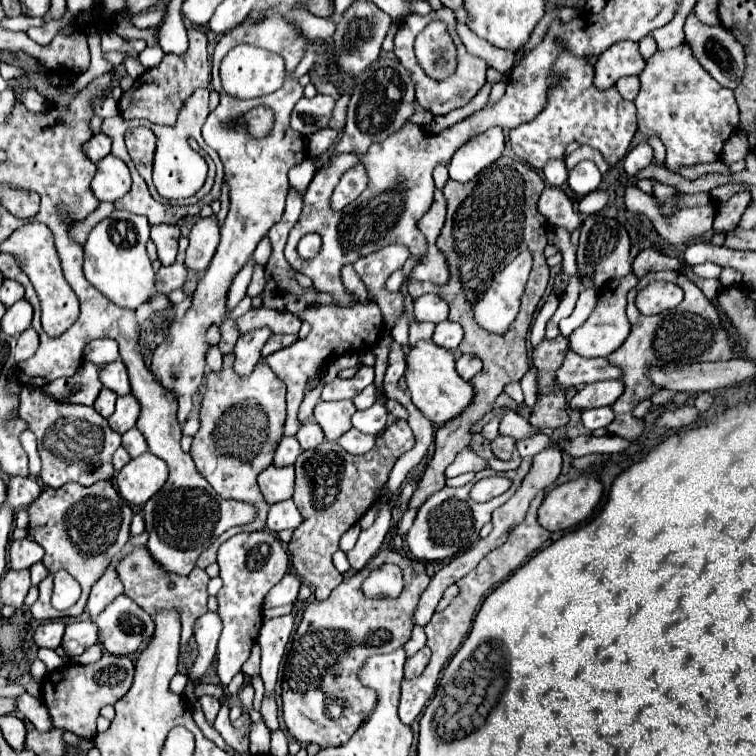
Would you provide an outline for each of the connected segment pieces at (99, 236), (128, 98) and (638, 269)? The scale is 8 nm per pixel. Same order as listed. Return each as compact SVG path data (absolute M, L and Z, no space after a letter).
M113 210L107 218L93 226L83 244L85 266L83 272L87 280L101 290L109 300L123 308L137 308L147 302L155 288L155 272L151 260L147 258L145 244L149 240L149 224L145 216L137 216L125 210Z
M189 28L189 48L183 54L165 54L163 60L145 70L135 80L135 86L131 86L127 92L123 92L119 100L119 112L125 120L131 118L147 118L153 124L173 126L177 122L179 110L183 108L185 100L197 90L197 88L209 88L211 84L211 62L207 52L207 34L201 28Z
M653 248L649 250L641 250L639 256L633 260L633 272L641 278L649 272L659 272L659 270L679 270L681 268L681 260L665 256L655 252Z

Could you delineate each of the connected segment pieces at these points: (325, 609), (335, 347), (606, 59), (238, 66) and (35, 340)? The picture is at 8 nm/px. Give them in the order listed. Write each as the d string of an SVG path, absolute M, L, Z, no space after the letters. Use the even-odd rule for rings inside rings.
M381 550L363 570L353 572L349 578L343 580L341 586L337 586L329 598L325 600L313 600L307 604L303 620L293 636L291 642L291 652L287 656L287 666L285 666L285 678L283 678L283 720L289 728L289 732L297 738L299 744L307 746L311 742L319 744L321 748L337 748L343 746L363 724L363 720L373 712L375 708L375 692L365 688L357 672L363 666L365 658L373 654L385 654L401 648L413 630L413 608L417 606L423 590L429 586L429 576L425 572L425 566L417 560L405 558L399 552L393 550ZM385 562L397 564L403 574L405 574L405 588L399 598L395 600L369 600L361 594L361 582L369 576L369 572Z
M357 302L351 308L313 306L313 310L305 310L305 314L301 314L301 318L311 324L309 336L263 358L263 362L269 364L271 370L287 384L287 420L283 426L283 436L297 434L297 430L299 430L297 410L299 410L299 404L303 400L303 390L305 390L307 380L319 370L321 362L327 358L333 358L333 354L357 352L357 350L375 346L377 336L383 330L383 316L381 316L381 310L377 304Z
M629 40L617 42L599 56L595 64L593 84L599 90L607 90L615 86L615 82L623 76L641 74L643 68L645 68L645 60L639 54L639 44Z
M241 44L233 48L221 62L221 80L223 90L235 98L257 98L271 94L283 86L285 78L285 62L279 54L273 54L269 50L261 50L257 46Z
M33 328L25 330L19 338L17 338L17 350L15 350L15 360L23 362L27 358L31 358L35 354L35 350L39 348L39 336Z

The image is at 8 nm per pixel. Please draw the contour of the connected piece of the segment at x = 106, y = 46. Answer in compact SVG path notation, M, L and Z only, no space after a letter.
M109 30L103 33L101 38L101 49L103 53L110 51L117 52L141 52L145 48L145 40L121 40L113 30Z

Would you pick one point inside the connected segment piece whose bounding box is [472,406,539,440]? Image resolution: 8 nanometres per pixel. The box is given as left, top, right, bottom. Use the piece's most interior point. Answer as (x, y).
(512, 424)

